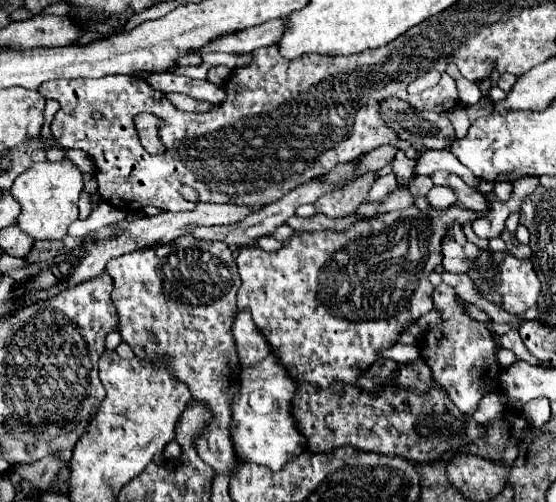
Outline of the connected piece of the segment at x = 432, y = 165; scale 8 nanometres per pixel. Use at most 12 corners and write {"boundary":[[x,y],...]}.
{"boundary":[[449,149],[423,151],[417,175],[449,171],[471,189],[479,179],[465,169]]}

